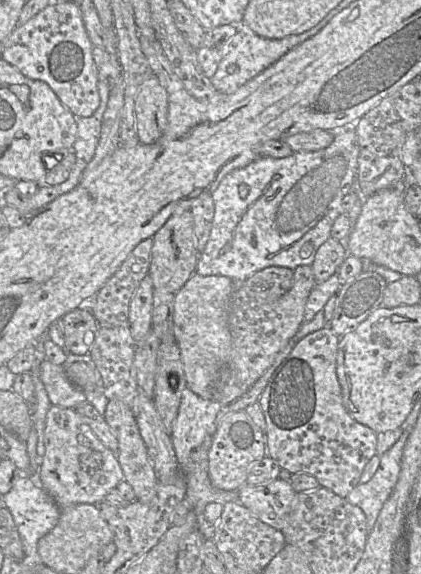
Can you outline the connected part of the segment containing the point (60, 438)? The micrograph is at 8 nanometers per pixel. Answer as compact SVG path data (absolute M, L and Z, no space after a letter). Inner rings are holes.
M52 405L43 433L45 453L36 472L38 484L63 510L76 504L98 504L124 479L116 452L108 449L74 408Z

